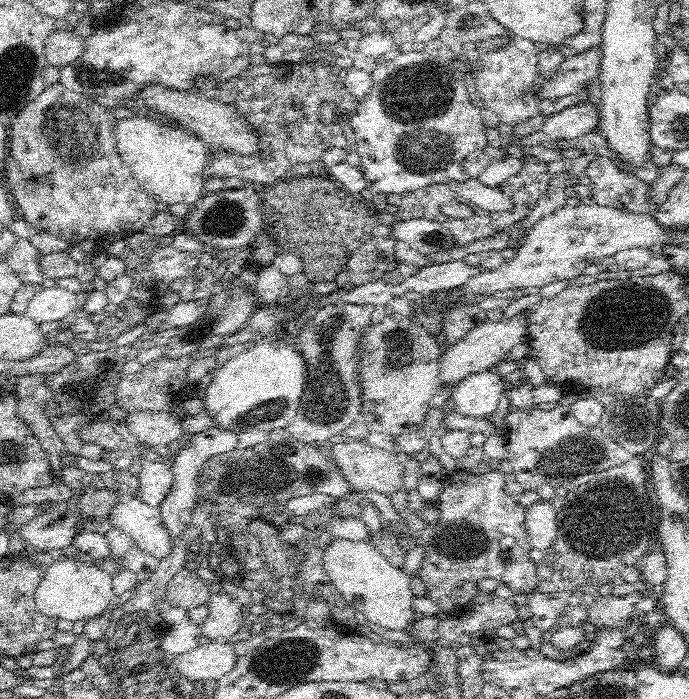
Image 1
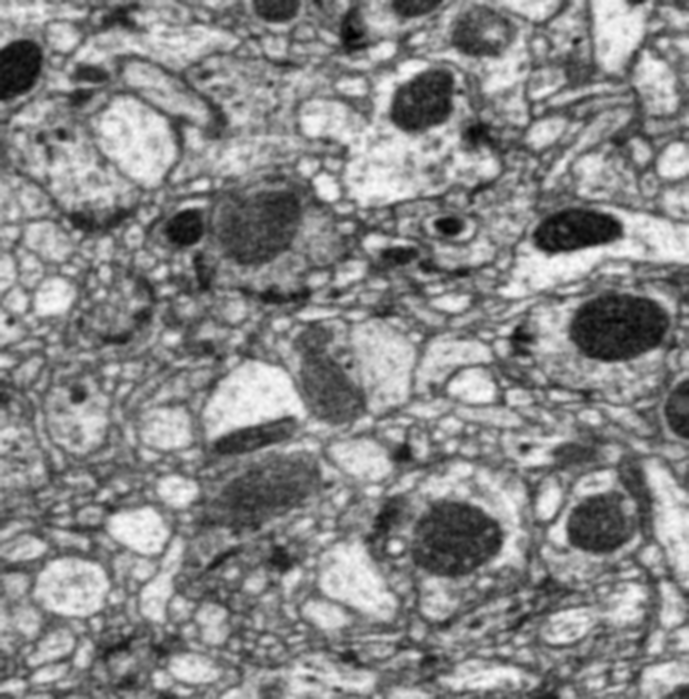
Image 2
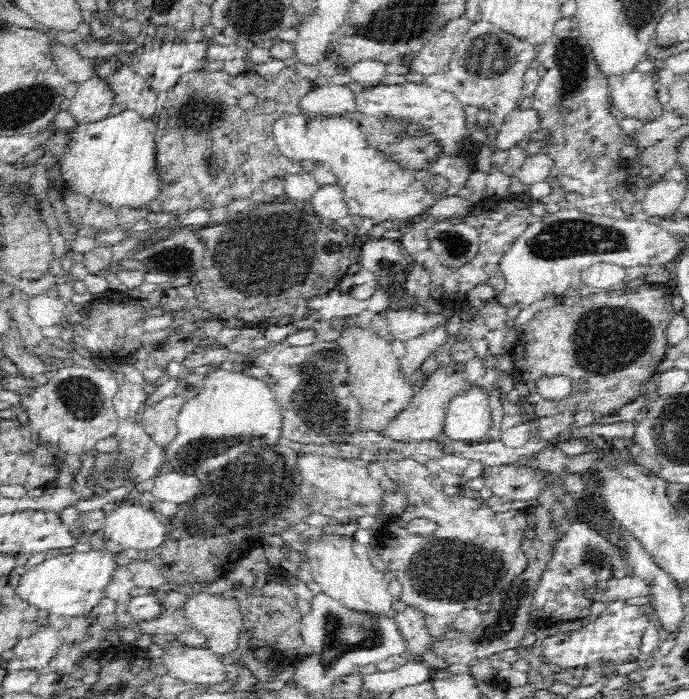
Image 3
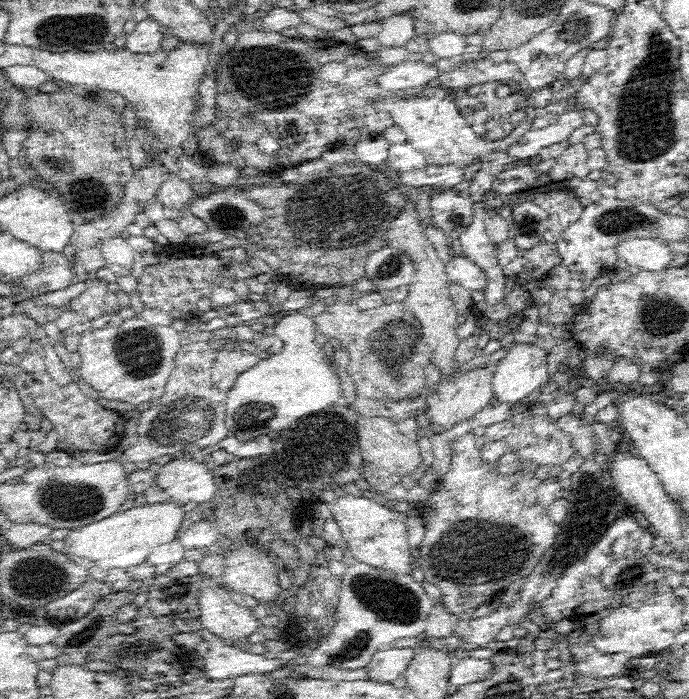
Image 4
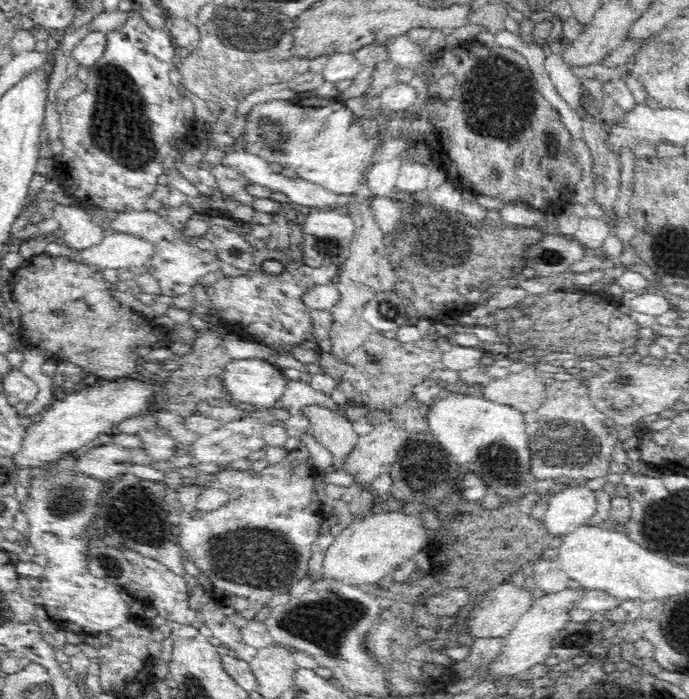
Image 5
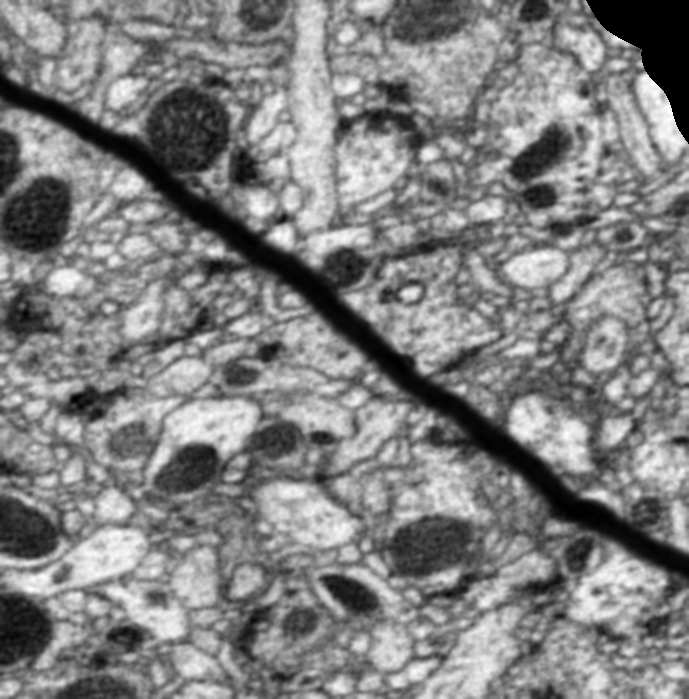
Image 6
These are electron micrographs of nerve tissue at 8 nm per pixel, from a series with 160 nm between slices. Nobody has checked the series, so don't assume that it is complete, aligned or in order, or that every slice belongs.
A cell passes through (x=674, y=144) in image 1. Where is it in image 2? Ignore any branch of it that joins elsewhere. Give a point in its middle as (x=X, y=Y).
(x=660, y=91)

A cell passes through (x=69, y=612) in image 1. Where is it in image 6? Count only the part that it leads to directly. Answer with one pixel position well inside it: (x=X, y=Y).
(x=114, y=552)

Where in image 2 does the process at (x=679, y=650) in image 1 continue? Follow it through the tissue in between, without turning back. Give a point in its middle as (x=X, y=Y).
(x=673, y=602)

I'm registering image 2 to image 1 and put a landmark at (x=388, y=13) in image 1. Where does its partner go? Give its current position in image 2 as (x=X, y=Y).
(x=397, y=15)

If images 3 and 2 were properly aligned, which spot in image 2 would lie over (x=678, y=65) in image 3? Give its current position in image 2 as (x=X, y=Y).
(x=681, y=28)

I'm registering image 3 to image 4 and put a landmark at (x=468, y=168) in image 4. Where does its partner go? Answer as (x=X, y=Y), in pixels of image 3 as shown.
(x=387, y=204)

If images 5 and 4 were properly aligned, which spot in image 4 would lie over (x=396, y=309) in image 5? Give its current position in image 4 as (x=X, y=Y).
(x=371, y=277)

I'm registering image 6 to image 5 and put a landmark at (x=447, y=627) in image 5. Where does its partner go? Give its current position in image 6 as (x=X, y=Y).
(x=246, y=595)

